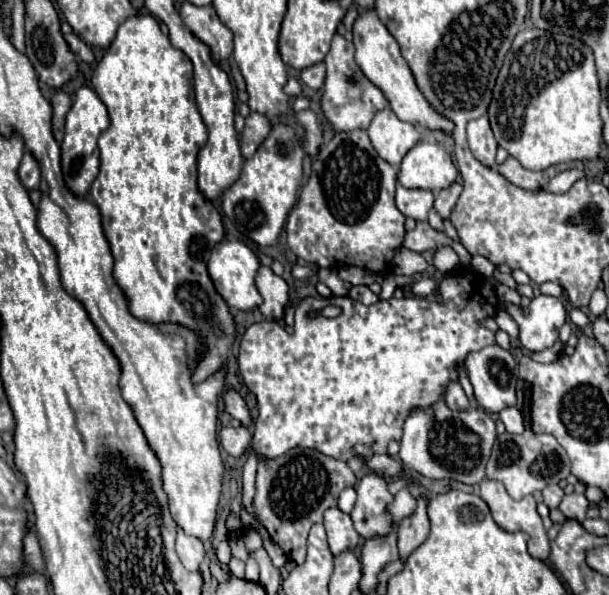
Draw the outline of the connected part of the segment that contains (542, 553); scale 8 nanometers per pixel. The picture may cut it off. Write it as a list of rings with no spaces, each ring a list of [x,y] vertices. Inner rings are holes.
[[[485,481],[481,485],[481,497],[487,501],[495,523],[509,531],[509,533],[517,533],[517,531],[525,531],[531,539],[529,539],[529,553],[535,559],[545,561],[551,553],[549,547],[549,537],[547,531],[543,527],[543,521],[537,513],[537,503],[533,499],[533,495],[523,497],[521,501],[515,501],[509,497],[509,493],[505,491],[505,487],[499,481]]]

